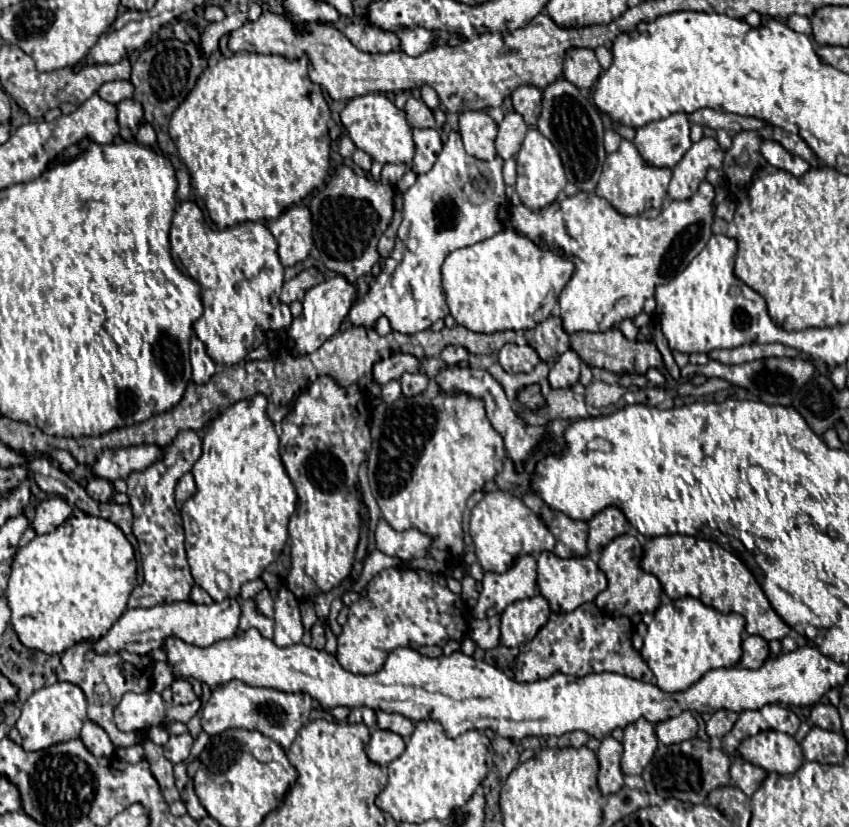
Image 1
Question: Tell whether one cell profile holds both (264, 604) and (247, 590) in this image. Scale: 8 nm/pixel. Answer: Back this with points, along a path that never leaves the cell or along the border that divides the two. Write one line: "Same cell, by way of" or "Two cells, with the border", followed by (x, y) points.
Two cells, with the border (254, 600), (256, 598), (256, 595), (258, 595), (260, 591), (266, 589)

